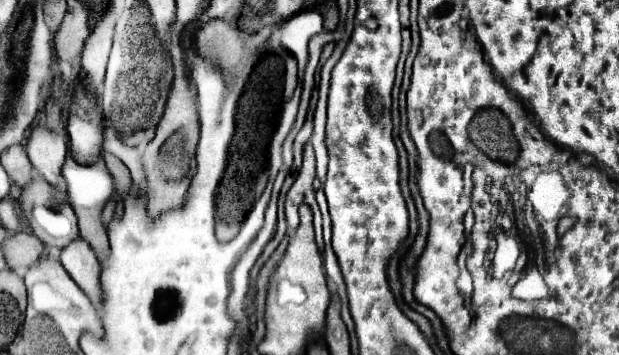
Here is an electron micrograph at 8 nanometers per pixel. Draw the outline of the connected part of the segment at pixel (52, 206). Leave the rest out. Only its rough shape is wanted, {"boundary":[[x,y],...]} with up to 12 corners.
{"boundary":[[40,176],[22,192],[32,232],[54,250],[76,240],[68,196]]}

